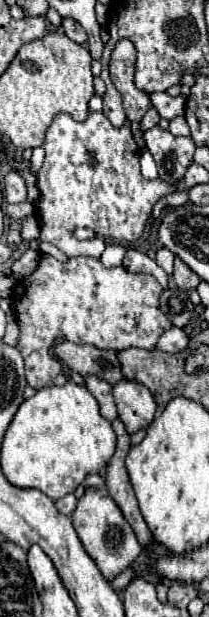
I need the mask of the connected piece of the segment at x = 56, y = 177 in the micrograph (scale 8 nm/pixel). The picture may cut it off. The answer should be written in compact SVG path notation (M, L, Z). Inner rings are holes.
M89 112L83 122L69 118L69 114L57 114L47 128L43 148L45 162L39 170L37 182L41 190L41 202L35 206L35 212L41 216L41 240L55 244L70 258L99 258L105 250L103 238L137 242L159 198L185 188L183 178L175 184L163 180L145 180L139 172L139 146L133 138L131 122L125 120L121 128L115 128L103 116L103 112ZM77 226L91 228L97 236L91 240L77 240L71 236L71 230Z

